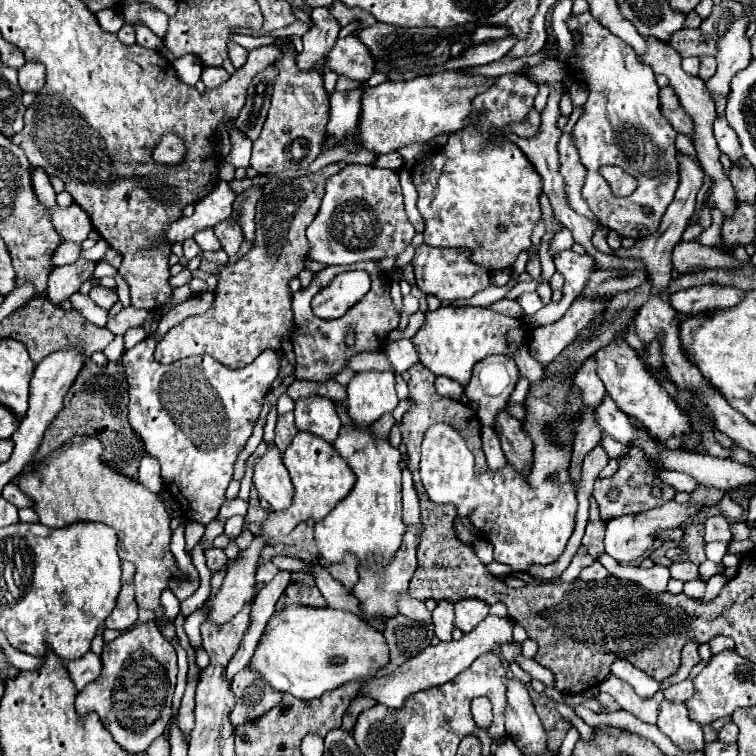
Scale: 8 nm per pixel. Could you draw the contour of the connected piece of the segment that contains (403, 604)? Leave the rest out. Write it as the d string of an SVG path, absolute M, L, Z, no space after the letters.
M408 593L398 597L398 611L402 615L410 617L412 621L430 621L432 619L432 613L424 607L424 603L414 599L414 597L410 597Z

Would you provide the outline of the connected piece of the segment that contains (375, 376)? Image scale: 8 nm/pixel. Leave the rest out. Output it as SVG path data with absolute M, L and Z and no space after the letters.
M360 371L350 379L346 391L348 415L356 425L372 425L398 405L394 373L388 371Z

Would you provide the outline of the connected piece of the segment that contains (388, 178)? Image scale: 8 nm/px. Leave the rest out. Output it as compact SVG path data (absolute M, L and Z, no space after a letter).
M348 165L338 175L330 177L326 183L326 195L322 199L322 205L316 213L316 219L308 227L308 241L310 241L308 257L324 265L350 265L368 259L380 261L384 257L400 255L412 243L414 235L416 231L404 211L398 173L374 169L370 165Z

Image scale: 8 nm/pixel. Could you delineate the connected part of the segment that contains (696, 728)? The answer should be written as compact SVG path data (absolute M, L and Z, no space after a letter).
M664 699L660 703L660 713L658 713L656 725L678 747L684 747L684 751L702 751L704 749L702 727L688 719L688 711L686 711L684 703L674 703L674 701Z

